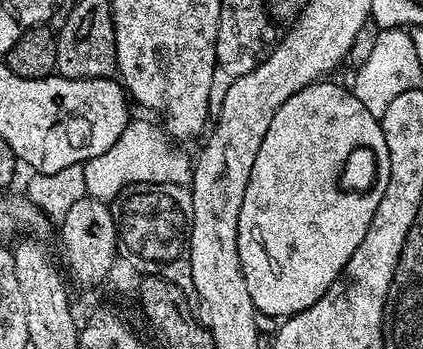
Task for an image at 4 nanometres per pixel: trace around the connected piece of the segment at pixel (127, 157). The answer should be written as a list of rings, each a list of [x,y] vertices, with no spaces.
[[[131,119],[115,145],[110,146],[104,154],[97,155],[96,158],[87,160],[83,164],[87,195],[94,200],[109,203],[115,201],[126,188],[134,184],[168,184],[185,187],[193,181],[193,176],[168,176],[170,140],[162,126],[154,124],[148,120]]]

